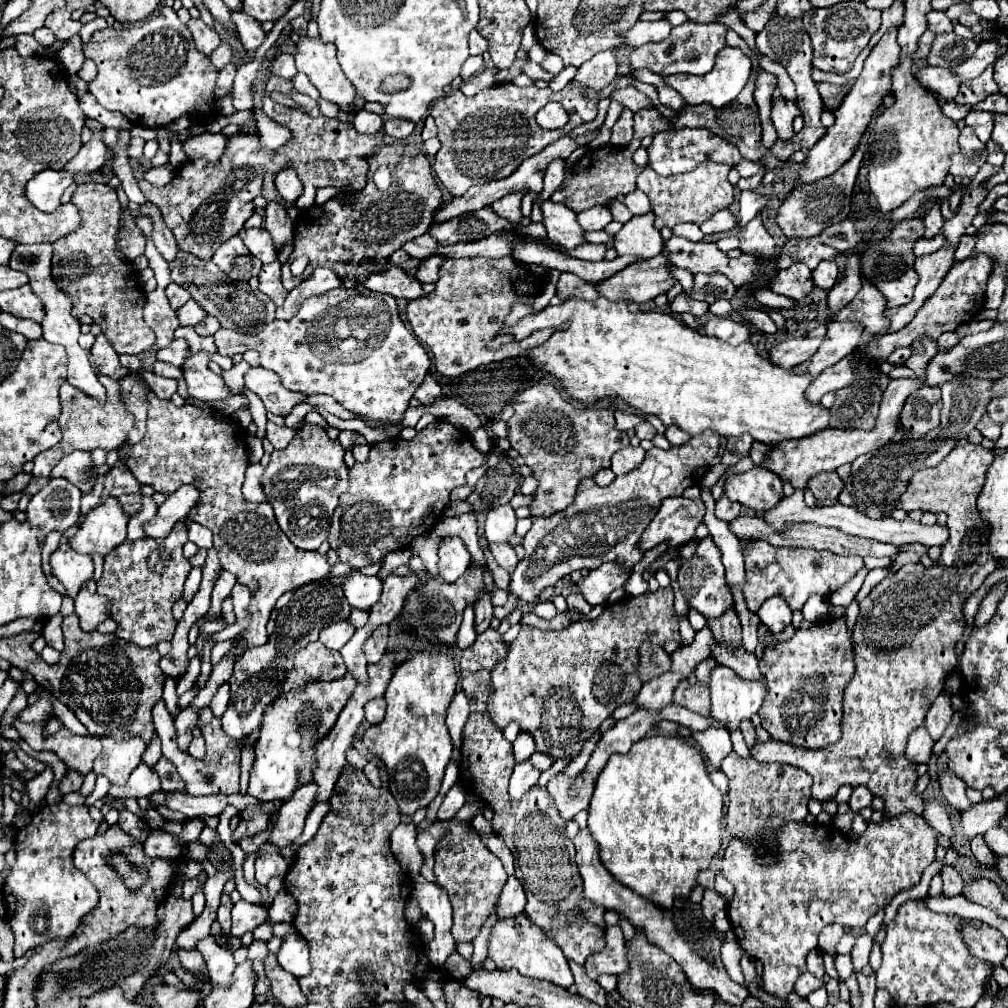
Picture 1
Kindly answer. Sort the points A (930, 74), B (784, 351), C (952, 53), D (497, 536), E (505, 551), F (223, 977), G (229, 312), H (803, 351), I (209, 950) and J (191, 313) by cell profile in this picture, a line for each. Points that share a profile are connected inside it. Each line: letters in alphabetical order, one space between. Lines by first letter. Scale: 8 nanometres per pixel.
A
B H
C
D
E
F I
G
J

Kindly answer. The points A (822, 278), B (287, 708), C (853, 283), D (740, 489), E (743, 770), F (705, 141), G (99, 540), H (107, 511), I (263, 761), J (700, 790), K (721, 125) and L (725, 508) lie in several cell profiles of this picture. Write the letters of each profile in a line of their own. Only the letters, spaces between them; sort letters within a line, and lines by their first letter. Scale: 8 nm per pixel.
A
B I
C
D
E
F
G H
J
K
L

